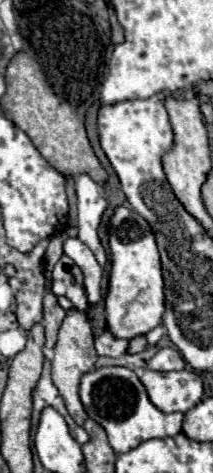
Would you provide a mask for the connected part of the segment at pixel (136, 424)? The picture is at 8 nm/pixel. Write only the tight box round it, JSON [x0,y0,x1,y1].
[79,366,185,454]

